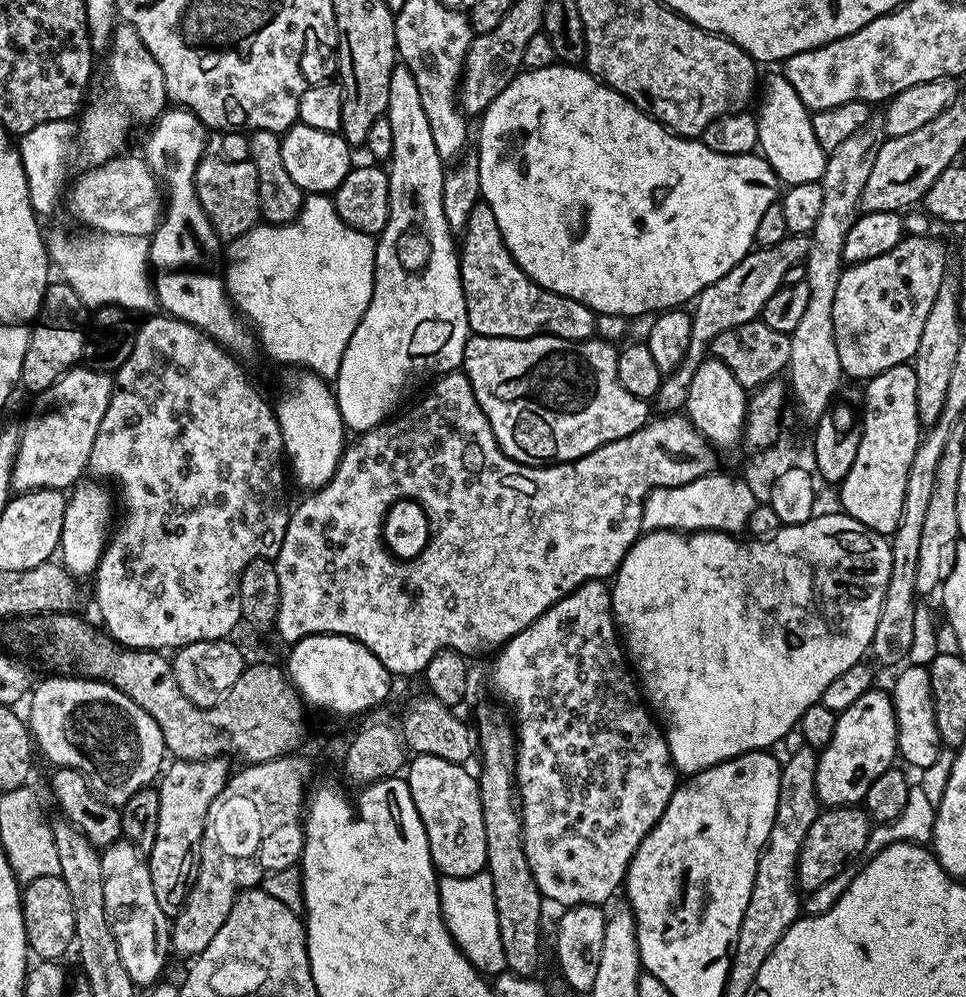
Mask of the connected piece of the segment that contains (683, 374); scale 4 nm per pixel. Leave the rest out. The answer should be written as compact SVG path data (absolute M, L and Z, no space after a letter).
M789 234L785 240L769 248L757 247L742 257L729 272L722 274L718 282L706 286L694 301L690 315L690 346L686 350L686 358L674 371L667 373L660 381L660 389L654 397L654 404L664 414L676 414L683 409L686 398L690 394L690 381L694 378L694 370L709 355L714 338L722 334L722 330L742 326L746 322L757 319L763 313L766 302L770 302L770 294L774 294L784 285L786 270L795 264L803 264L808 258L809 237L804 234Z

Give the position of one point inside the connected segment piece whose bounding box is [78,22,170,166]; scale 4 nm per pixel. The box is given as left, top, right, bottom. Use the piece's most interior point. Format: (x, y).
(136, 94)

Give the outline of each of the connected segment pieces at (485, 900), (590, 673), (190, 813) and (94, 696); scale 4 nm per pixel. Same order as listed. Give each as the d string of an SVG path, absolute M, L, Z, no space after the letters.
M487 871L473 876L440 876L440 913L460 953L476 967L477 972L495 978L506 969L502 938L498 934L498 910L494 910L494 882Z
M597 578L587 580L582 586L578 586L570 594L566 594L558 602L554 602L554 606L550 606L550 610L546 610L535 620L530 626L526 626L526 630L522 630L518 634L514 634L508 640L505 640L500 652L496 656L496 661L492 664L492 676L490 672L490 688L497 692L506 703L512 704L512 712L516 715L516 724L514 720L514 740L516 750L516 790L518 793L518 803L520 806L520 817L522 818L522 842L526 850L526 862L530 862L530 870L534 874L534 882L538 886L541 897L545 901L560 904L564 908L577 908L580 904L595 904L597 906L607 905L607 900L617 891L621 891L625 876L628 875L628 867L634 858L634 854L638 850L638 846L642 842L642 838L646 838L646 834L656 825L658 818L662 818L662 814L666 810L666 806L670 802L670 798L676 792L678 787L678 773L676 767L672 765L670 758L670 750L668 743L664 737L664 733L657 721L654 719L653 713L650 711L641 689L638 687L637 681L634 679L633 673L630 671L629 661L626 659L625 649L622 647L621 641L618 639L618 629L616 622L612 618L612 590L611 587L603 579Z
M211 756L209 760L173 759L159 777L158 838L147 861L150 882L154 882L154 898L158 898L158 906L162 906L169 918L179 914L188 889L196 880L200 840L204 837L208 811L214 798L228 784L230 769L226 761L224 756Z
M52 676L37 688L35 685L30 692L32 705L26 711L26 723L35 747L44 751L45 758L52 766L78 770L107 804L123 806L130 794L151 785L161 775L166 764L162 730L158 722L154 722L154 718L150 718L150 714L138 706L138 702L131 700L113 684L107 684L104 680L81 679L76 676Z

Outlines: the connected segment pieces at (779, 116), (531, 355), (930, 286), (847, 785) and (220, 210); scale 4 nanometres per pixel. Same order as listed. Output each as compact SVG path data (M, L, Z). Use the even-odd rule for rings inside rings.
M782 72L763 77L760 96L764 98L757 111L759 134L758 148L764 159L775 170L781 181L788 186L802 182L819 183L825 174L825 153L814 135L812 114L798 92Z
M469 335L462 371L474 390L474 398L478 398L482 414L486 414L490 422L490 430L494 430L498 446L509 458L533 466L565 464L618 438L626 438L648 423L649 401L634 398L634 394L618 382L617 345L600 339L563 340L542 335L519 340Z
M905 235L904 239L886 254L870 258L861 264L845 267L838 278L838 290L834 294L834 342L838 346L838 362L844 376L867 382L890 366L907 364L918 350L918 338L922 338L922 326L926 326L926 314L934 306L938 286L946 275L948 252L940 240L928 236Z
M871 690L836 717L830 746L819 749L816 758L816 797L829 808L859 805L866 790L886 769L897 763L896 715L887 691Z
M219 154L205 155L196 170L198 202L221 241L231 242L255 228L261 219L258 202L258 170L251 160L226 162Z

